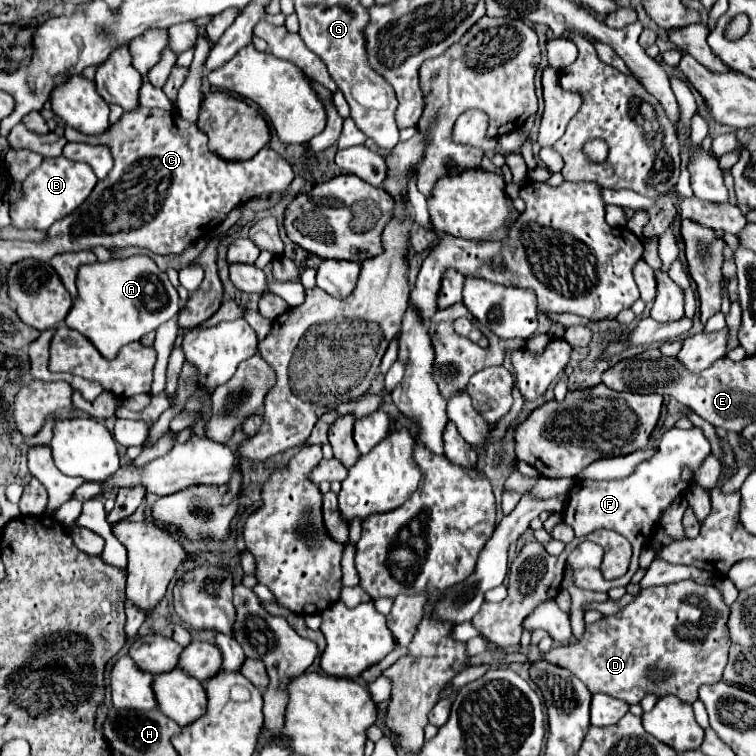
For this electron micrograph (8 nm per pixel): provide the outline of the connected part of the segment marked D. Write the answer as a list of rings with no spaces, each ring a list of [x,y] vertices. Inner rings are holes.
[[[692,580],[652,586],[640,590],[636,600],[618,614],[588,624],[582,640],[570,642],[568,646],[556,646],[550,652],[540,654],[540,660],[574,672],[592,694],[602,692],[628,704],[640,704],[648,692],[658,698],[674,694],[692,704],[698,700],[698,686],[722,680],[730,648],[726,628],[728,616],[730,608],[724,604],[722,592],[716,586],[702,586]],[[654,662],[672,670],[670,682],[650,684],[646,680],[638,666],[650,666]]]

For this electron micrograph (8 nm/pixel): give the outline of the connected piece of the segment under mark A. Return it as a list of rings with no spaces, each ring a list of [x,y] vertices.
[[[130,256],[86,264],[78,270],[78,298],[66,316],[66,326],[84,334],[104,358],[116,358],[120,348],[154,332],[178,312],[178,292],[150,256]]]

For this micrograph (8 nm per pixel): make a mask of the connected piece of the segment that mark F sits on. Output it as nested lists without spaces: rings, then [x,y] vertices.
[[[673,427],[668,430],[656,454],[636,466],[636,470],[622,478],[622,480],[582,480],[568,492],[568,502],[562,512],[562,520],[576,532],[576,536],[586,536],[598,528],[616,530],[618,534],[626,536],[634,548],[630,568],[624,576],[616,580],[604,580],[600,568],[572,568],[572,580],[578,588],[594,590],[594,592],[608,592],[614,586],[628,586],[632,574],[638,570],[638,556],[640,550],[650,542],[652,534],[660,526],[662,512],[680,496],[686,494],[690,482],[682,480],[682,470],[690,468],[696,472],[700,464],[710,456],[710,444],[700,428],[694,427],[690,430],[682,430]]]

